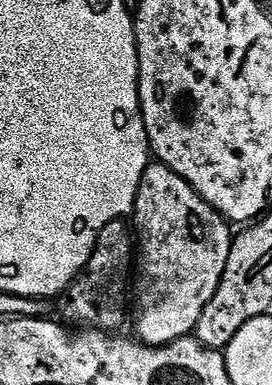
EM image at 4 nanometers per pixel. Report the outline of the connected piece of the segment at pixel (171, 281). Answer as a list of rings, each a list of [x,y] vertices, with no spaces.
[[[152,162],[144,170],[142,181],[138,187],[138,197],[134,203],[133,223],[138,223],[138,240],[142,243],[142,261],[140,259],[136,264],[136,280],[138,276],[138,333],[137,339],[141,343],[157,346],[159,344],[171,344],[177,340],[189,337],[195,331],[200,322],[200,314],[204,310],[204,306],[208,306],[208,302],[216,294],[216,290],[222,281],[224,270],[228,266],[228,254],[230,253],[230,245],[232,243],[231,225],[225,216],[221,216],[212,205],[206,203],[191,184],[184,178],[180,178],[180,174],[176,174],[169,166],[161,162]]]

